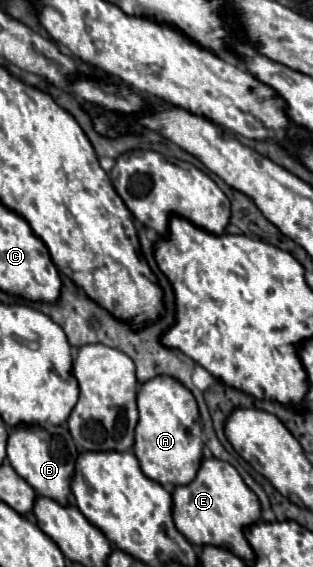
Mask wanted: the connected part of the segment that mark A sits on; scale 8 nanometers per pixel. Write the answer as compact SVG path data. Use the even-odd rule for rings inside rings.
M155 376L141 384L137 392L139 422L135 426L133 454L147 478L163 486L189 484L201 464L203 436L199 422L199 406L195 396L179 380L171 376Z

